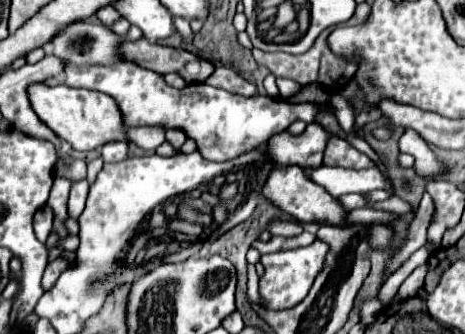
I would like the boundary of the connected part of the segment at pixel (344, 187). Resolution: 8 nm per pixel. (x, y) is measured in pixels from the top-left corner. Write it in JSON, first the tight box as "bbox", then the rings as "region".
{"bbox":[304,166,388,198],"region":[[[320,166],[316,170],[306,168],[304,170],[310,180],[324,186],[330,194],[336,198],[350,192],[370,192],[376,188],[388,188],[386,180],[382,178],[382,172],[378,168],[368,170],[348,170],[348,168],[332,168],[332,166]]]}

